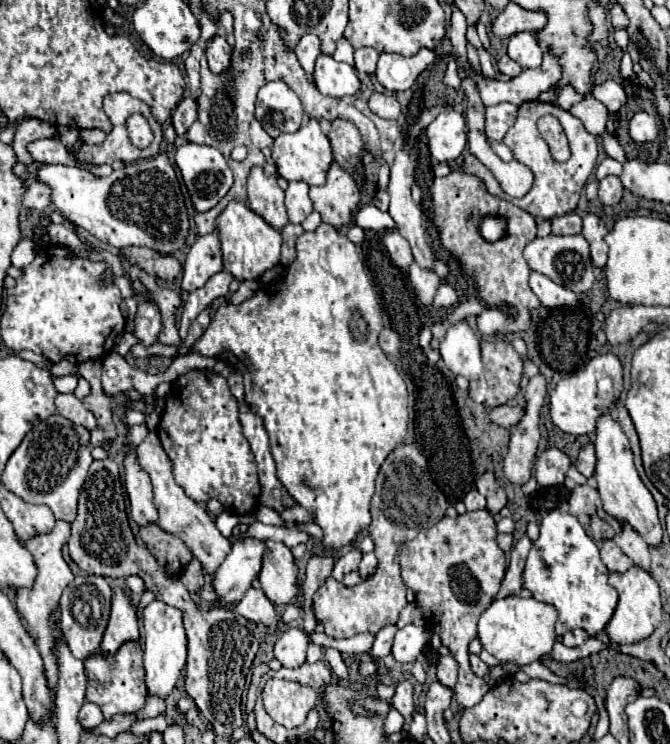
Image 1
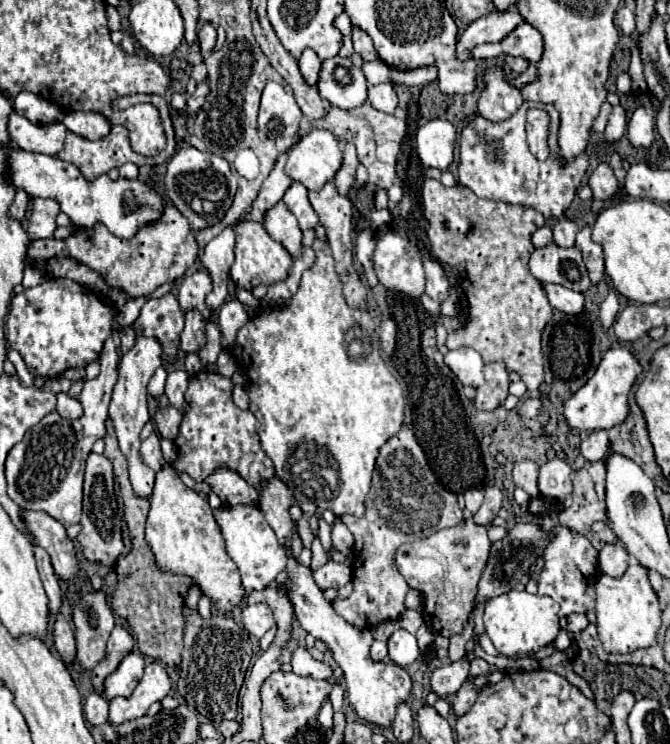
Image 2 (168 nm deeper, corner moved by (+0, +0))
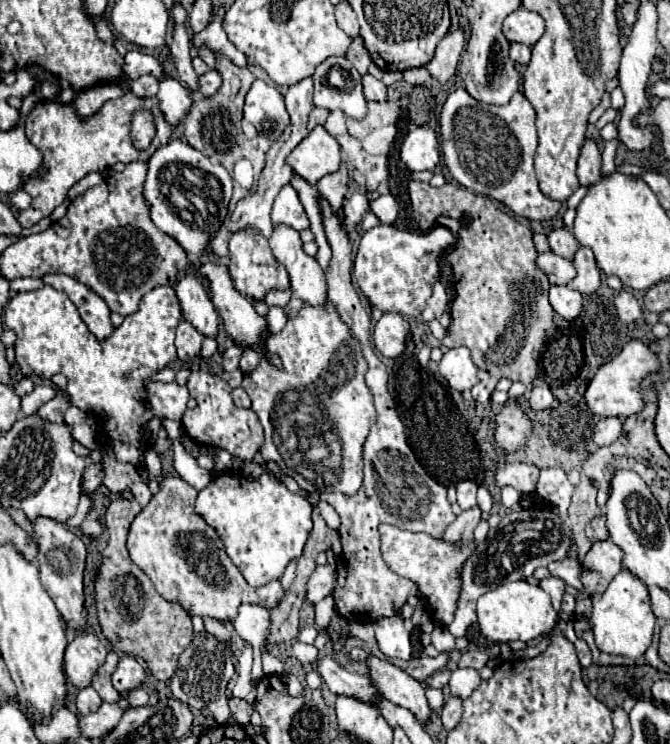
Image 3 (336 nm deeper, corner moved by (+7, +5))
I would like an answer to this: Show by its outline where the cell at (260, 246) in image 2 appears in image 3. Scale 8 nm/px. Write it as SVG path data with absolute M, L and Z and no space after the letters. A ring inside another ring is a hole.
M239 229L237 233L231 235L229 239L229 275L233 279L235 289L245 295L245 297L253 297L253 299L263 299L267 291L271 289L287 289L289 287L289 275L285 265L281 265L269 245L267 239L261 237L261 233L257 233L257 229Z

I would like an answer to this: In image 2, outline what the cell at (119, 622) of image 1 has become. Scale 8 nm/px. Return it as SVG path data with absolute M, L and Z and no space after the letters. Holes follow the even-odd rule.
M116 626L110 634L104 660L100 662L100 666L92 670L92 684L96 692L104 692L104 678L118 668L122 658L132 652L132 646L134 646L132 634L124 626Z

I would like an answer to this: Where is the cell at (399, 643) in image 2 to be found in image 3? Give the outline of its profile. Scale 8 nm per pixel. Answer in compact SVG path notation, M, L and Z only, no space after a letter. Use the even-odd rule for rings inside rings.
M399 615L389 619L379 619L373 623L375 637L383 655L391 659L411 659L413 647L409 639L409 631L403 627L403 619Z

